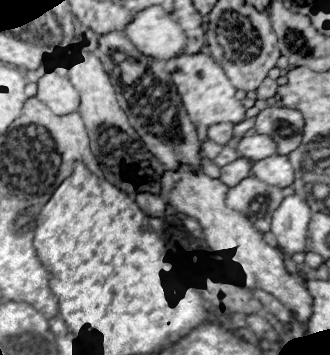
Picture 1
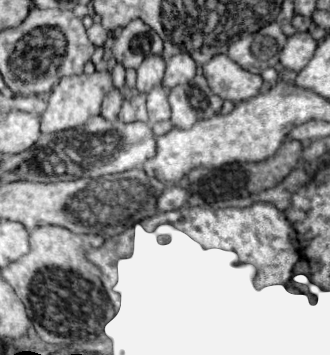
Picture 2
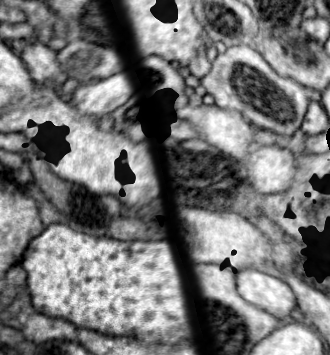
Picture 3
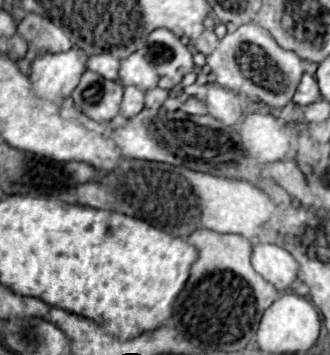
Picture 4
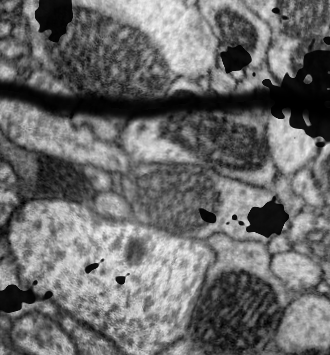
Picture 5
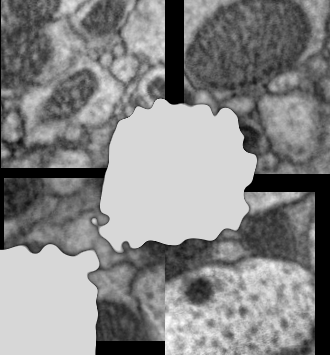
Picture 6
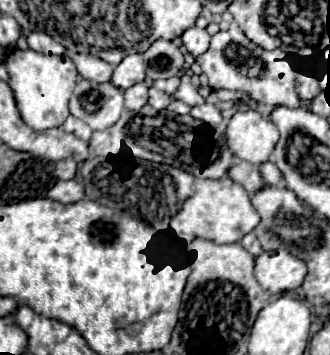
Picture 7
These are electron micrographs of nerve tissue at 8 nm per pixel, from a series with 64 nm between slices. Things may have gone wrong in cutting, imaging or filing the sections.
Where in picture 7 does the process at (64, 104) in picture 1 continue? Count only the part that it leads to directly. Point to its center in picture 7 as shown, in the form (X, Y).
(280, 274)

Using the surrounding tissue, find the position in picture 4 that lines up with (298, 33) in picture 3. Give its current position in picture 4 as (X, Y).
(311, 6)

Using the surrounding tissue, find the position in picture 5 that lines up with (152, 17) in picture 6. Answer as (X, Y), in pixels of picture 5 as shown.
(185, 31)

